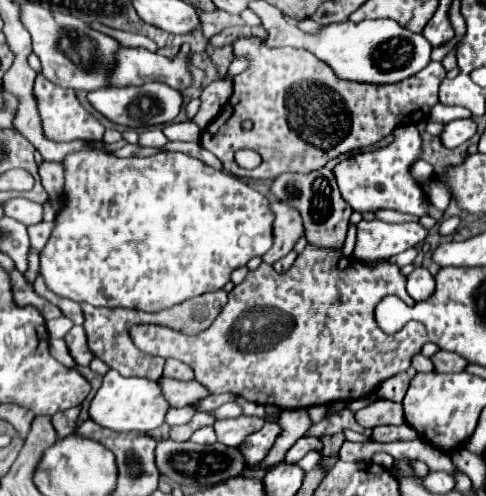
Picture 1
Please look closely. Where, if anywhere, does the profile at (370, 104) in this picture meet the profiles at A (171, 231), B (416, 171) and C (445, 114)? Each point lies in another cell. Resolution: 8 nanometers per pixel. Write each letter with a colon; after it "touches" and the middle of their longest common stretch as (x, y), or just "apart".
A: touches (234, 174)
B: apart
C: touches (429, 109)

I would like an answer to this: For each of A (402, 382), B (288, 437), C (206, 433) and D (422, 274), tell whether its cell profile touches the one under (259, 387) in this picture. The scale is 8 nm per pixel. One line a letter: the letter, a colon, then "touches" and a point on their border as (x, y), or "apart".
A: touches (391, 376)
B: touches (294, 408)
C: apart
D: touches (407, 291)

